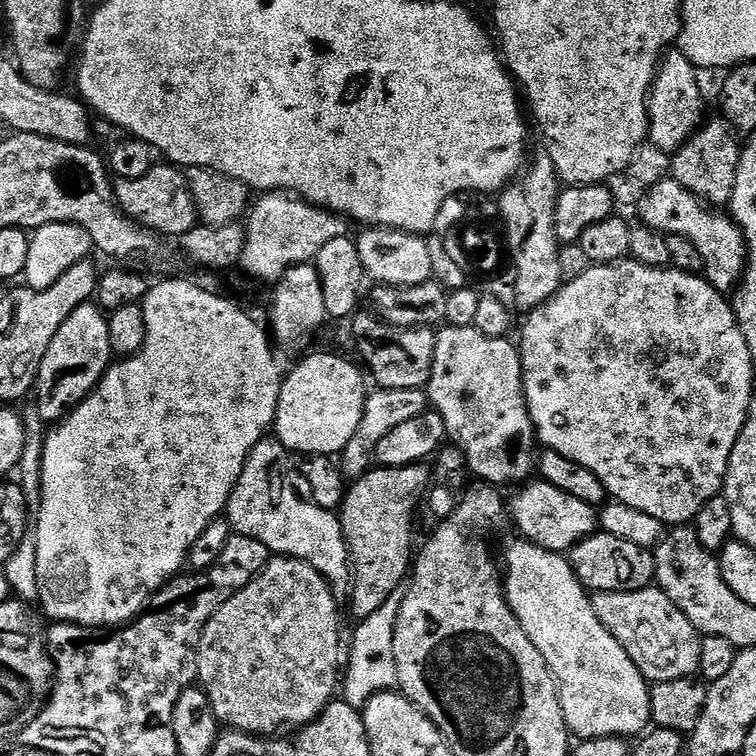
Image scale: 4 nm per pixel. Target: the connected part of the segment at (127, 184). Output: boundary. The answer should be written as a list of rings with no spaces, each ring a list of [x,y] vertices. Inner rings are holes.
[[[167,162],[157,163],[156,167],[145,174],[143,178],[122,178],[116,180],[116,200],[120,203],[120,209],[135,224],[140,224],[155,232],[161,238],[176,236],[183,238],[190,230],[194,230],[198,223],[198,213],[194,194],[188,185],[187,175],[177,165]]]

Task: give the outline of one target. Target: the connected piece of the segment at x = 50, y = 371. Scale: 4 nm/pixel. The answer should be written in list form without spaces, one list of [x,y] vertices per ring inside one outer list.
[[[95,302],[78,306],[78,310],[74,310],[74,314],[70,314],[62,326],[58,326],[58,334],[54,334],[54,342],[50,342],[46,358],[42,358],[34,389],[35,412],[44,419],[45,425],[59,424],[100,385],[100,380],[113,364],[110,326],[104,309]]]

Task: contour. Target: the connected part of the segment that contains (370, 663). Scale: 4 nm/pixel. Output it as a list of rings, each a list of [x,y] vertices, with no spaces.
[[[396,588],[386,602],[367,620],[359,621],[355,626],[356,633],[352,636],[350,658],[346,660],[346,667],[342,678],[342,698],[347,704],[363,709],[369,699],[380,692],[391,691],[397,685],[397,663],[394,660],[394,630],[398,622],[400,607],[404,601],[405,589]]]

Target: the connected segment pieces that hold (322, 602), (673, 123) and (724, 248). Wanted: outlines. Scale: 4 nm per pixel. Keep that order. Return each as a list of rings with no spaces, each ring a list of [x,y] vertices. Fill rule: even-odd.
[[[276,556],[269,559],[268,565],[262,570],[262,574],[258,574],[258,578],[254,578],[254,582],[250,582],[250,586],[238,590],[230,598],[230,602],[226,602],[226,606],[222,606],[218,610],[218,614],[214,614],[214,618],[210,618],[210,622],[202,634],[202,642],[198,650],[198,670],[200,671],[198,684],[210,698],[210,706],[214,710],[216,719],[220,721],[225,729],[249,732],[251,736],[272,738],[283,733],[280,732],[283,728],[299,730],[305,724],[309,724],[311,720],[316,720],[320,717],[322,710],[326,710],[326,706],[337,695],[338,677],[342,672],[340,616],[336,613],[336,604],[338,604],[338,600],[332,594],[332,587],[327,584],[322,574],[318,574],[318,570],[314,570],[314,566],[310,566],[305,560],[295,560],[289,556]]]
[[[679,50],[665,52],[663,61],[656,69],[656,81],[648,93],[648,140],[659,150],[675,154],[689,138],[700,131],[706,119],[704,92],[700,89],[701,73]]]
[[[671,178],[649,187],[644,194],[640,200],[639,223],[668,236],[690,238],[690,242],[698,246],[698,254],[702,254],[703,275],[708,283],[713,284],[720,292],[731,293],[739,285],[748,263],[748,246],[744,242],[742,230],[731,215],[724,213],[723,216],[720,213],[723,211],[713,210]]]

